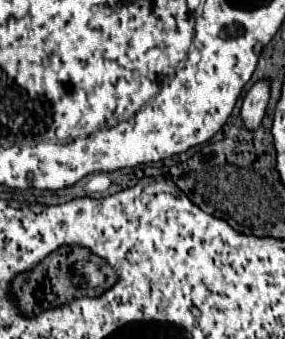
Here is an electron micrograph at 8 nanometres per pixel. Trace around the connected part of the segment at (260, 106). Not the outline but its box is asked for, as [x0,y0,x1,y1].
[241,81,269,129]

